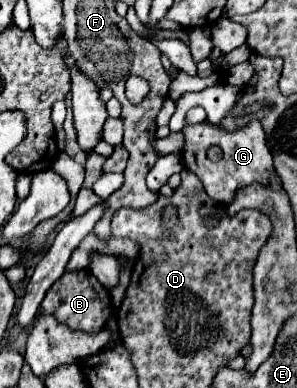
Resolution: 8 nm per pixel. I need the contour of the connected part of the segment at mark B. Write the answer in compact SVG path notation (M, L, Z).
M75 270L75 272L65 272L63 278L59 278L45 294L41 302L41 312L43 314L53 314L59 322L67 324L71 330L79 332L89 332L97 334L105 328L105 324L111 318L111 298L109 290L89 274L89 270Z

